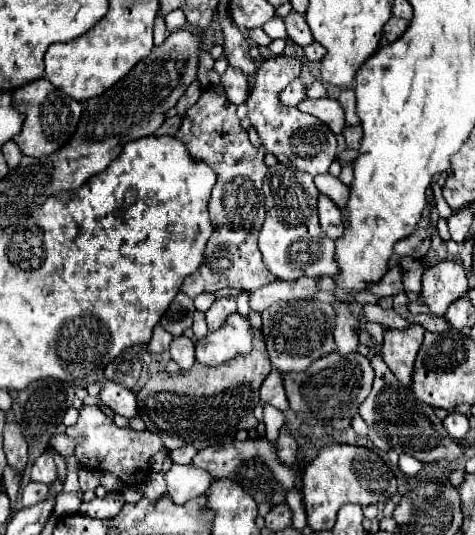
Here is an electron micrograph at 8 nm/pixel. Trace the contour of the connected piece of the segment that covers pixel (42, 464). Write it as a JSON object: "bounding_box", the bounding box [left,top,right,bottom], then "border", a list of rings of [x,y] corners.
{"bounding_box":[31,452,57,484],"border":[[[43,452],[37,462],[31,468],[31,480],[33,482],[43,482],[43,484],[53,484],[57,482],[57,466],[53,462],[53,456],[49,452]]]}

